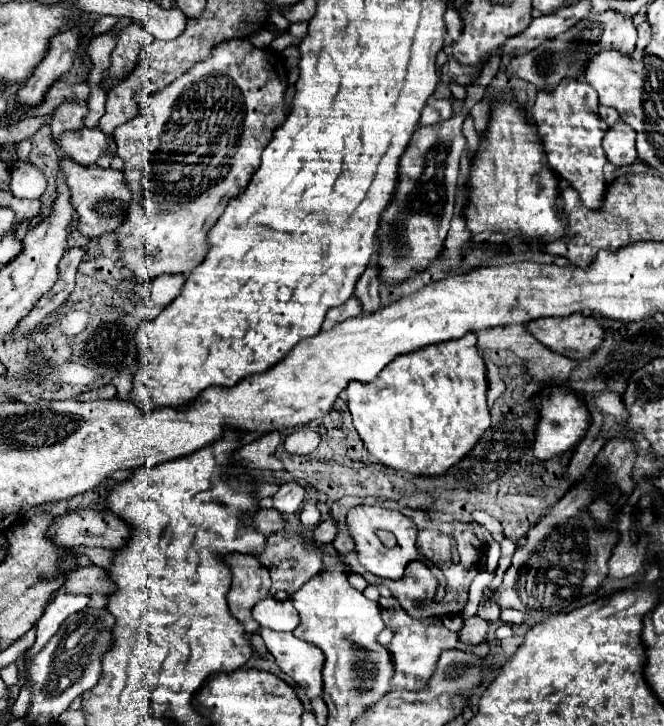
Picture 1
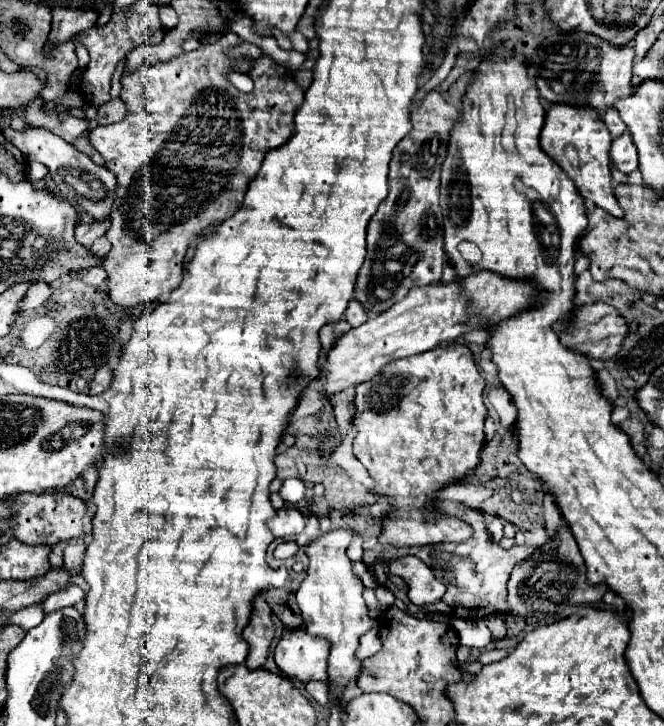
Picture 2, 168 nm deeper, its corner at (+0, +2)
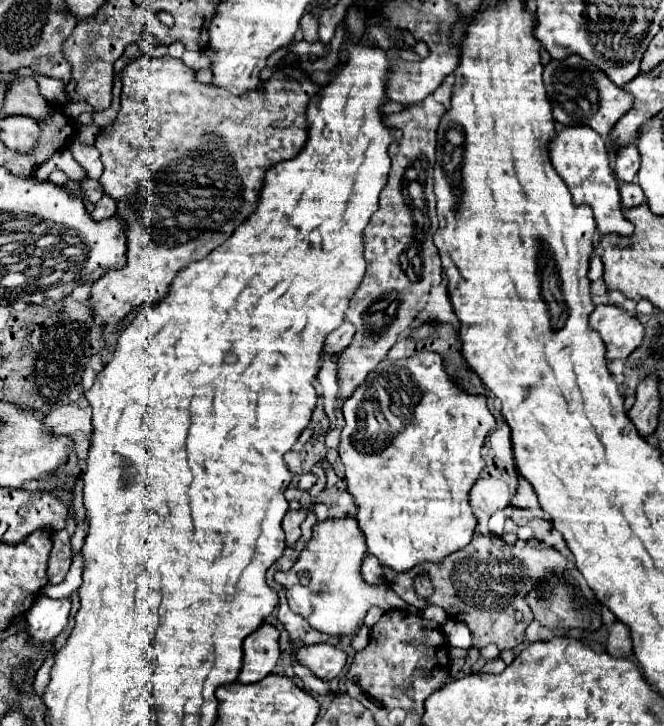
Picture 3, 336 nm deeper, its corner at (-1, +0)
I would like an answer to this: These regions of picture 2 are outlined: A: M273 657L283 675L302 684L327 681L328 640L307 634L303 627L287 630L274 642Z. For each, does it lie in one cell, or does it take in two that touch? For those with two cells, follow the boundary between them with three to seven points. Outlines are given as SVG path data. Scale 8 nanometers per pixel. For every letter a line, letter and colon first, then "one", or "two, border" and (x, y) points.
A: one

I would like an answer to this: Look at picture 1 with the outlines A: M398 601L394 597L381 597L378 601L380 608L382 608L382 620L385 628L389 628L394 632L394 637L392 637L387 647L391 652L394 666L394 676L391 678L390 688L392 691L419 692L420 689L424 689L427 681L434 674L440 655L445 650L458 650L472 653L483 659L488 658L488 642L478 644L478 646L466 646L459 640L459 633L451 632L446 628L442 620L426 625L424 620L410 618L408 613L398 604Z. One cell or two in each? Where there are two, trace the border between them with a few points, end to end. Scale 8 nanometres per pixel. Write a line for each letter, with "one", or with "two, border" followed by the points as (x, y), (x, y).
A: one

